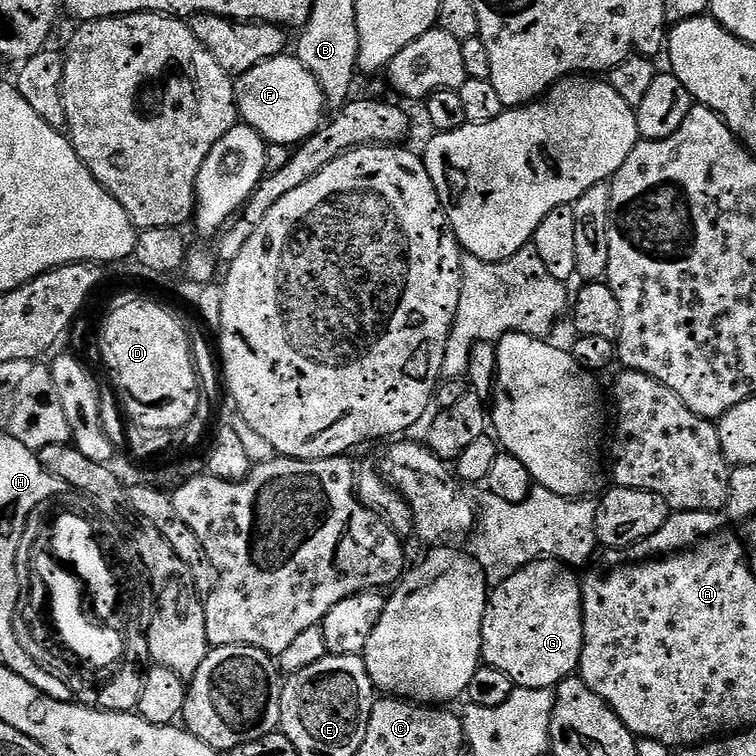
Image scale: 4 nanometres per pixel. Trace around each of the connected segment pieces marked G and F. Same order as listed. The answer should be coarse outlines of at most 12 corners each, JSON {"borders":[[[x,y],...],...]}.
{"borders":[[[558,560],[491,589],[480,655],[516,688],[580,667],[584,589]],[[295,55],[235,77],[236,111],[268,144],[326,123],[318,78]]]}

